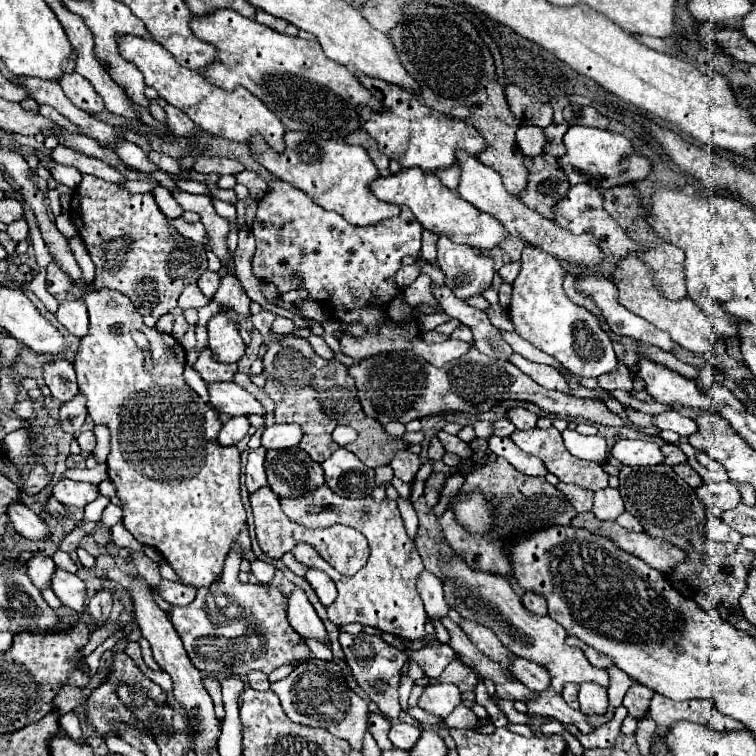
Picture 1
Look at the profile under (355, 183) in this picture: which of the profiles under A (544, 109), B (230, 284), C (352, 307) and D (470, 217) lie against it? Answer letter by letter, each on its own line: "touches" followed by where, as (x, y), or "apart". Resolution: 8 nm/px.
A: apart
B: apart
C: touches (334, 211)
D: touches (377, 196)

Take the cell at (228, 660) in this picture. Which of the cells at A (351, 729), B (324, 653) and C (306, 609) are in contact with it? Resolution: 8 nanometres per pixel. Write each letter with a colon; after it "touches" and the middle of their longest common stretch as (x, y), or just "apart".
A: touches (304, 662)
B: touches (309, 648)
C: touches (290, 623)

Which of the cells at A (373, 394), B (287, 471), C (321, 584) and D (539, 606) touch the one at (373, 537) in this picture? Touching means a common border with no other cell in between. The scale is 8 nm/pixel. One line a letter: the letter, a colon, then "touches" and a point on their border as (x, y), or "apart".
A: apart
B: touches (302, 494)
C: touches (331, 579)
D: apart

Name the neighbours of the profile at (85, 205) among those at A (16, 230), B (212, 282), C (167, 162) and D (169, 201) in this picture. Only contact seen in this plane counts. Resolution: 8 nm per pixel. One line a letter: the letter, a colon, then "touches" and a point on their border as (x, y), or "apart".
A: apart
B: touches (200, 275)
C: apart
D: touches (158, 206)

